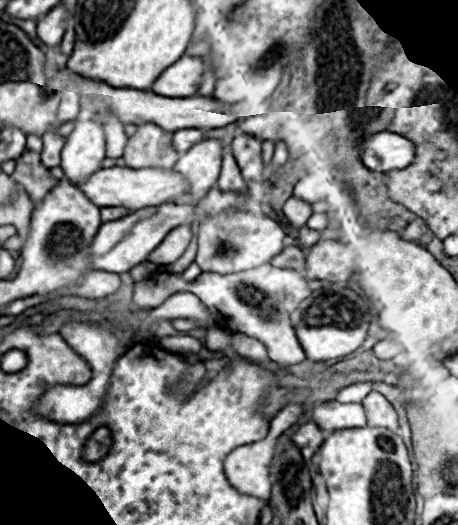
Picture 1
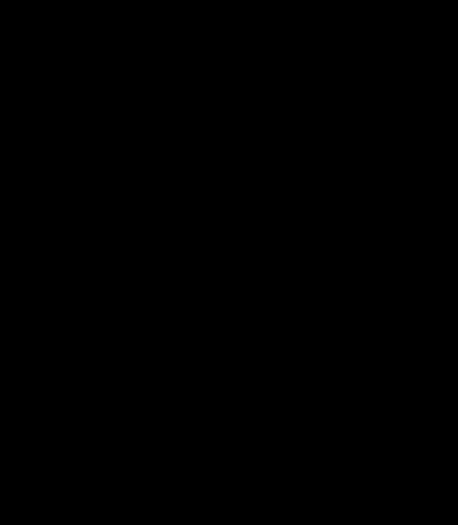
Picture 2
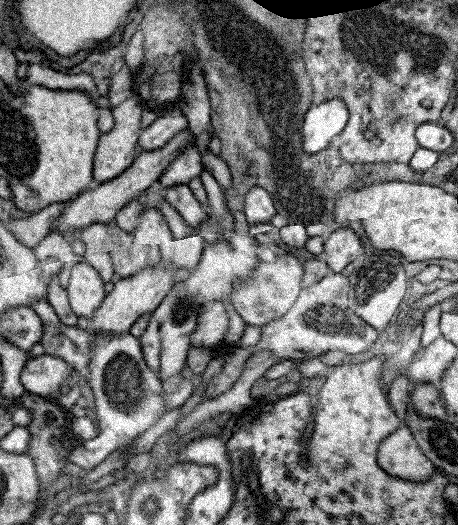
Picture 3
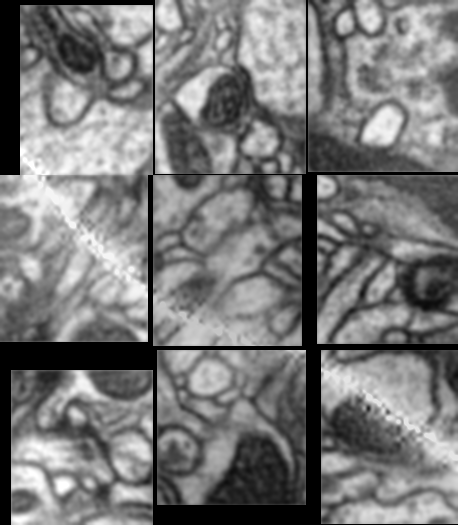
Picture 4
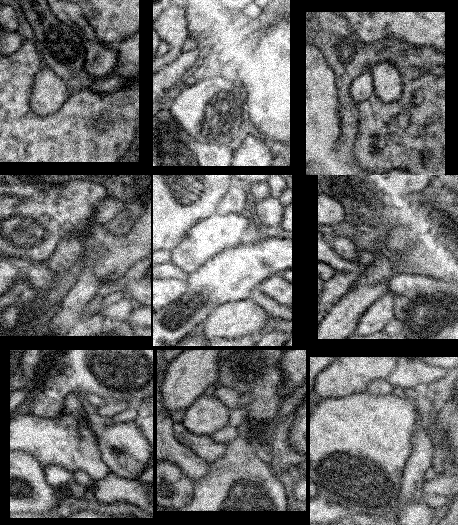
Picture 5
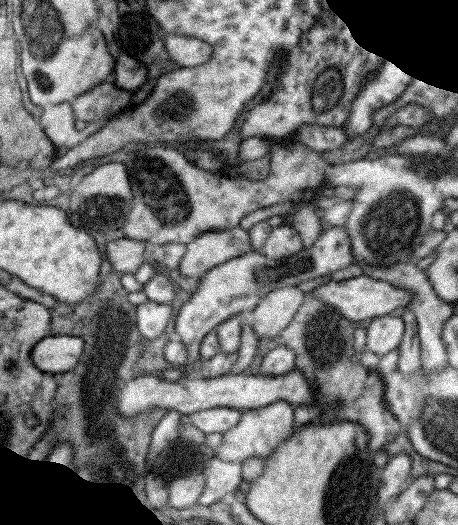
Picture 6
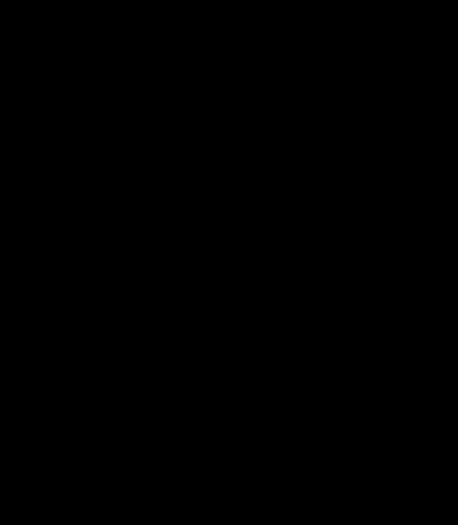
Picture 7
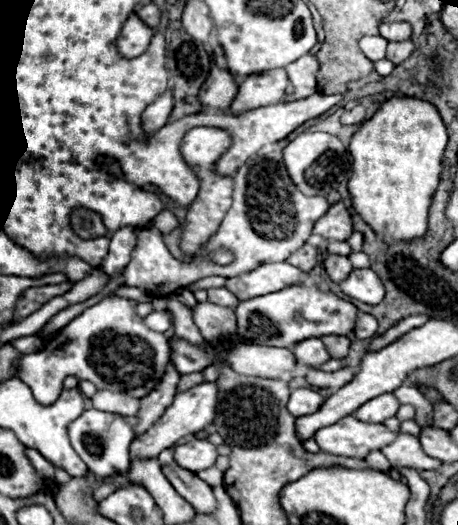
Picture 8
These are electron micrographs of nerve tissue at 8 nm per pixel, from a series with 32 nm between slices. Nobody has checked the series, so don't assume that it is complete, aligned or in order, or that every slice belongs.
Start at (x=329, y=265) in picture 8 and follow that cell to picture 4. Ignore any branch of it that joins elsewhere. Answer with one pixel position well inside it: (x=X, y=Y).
(x=276, y=186)

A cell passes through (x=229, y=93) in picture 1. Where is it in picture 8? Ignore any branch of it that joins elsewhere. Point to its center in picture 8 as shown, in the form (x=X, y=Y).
(x=375, y=411)

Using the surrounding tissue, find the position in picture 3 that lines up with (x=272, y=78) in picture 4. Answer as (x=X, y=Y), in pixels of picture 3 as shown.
(x=395, y=228)

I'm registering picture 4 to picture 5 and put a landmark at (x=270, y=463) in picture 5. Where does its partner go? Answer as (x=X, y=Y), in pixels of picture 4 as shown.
(x=277, y=421)

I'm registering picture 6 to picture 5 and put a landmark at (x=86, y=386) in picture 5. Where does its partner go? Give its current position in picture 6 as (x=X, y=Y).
(x=433, y=209)

